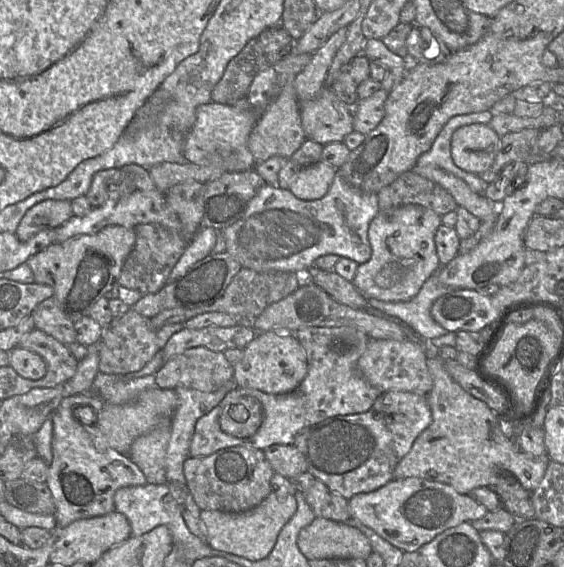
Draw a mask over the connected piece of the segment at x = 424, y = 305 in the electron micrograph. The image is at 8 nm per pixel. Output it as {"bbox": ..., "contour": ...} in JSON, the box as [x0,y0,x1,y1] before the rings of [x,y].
{"bbox":[369,271,452,340],"contour":[[[438,271],[431,275],[418,294],[408,302],[386,302],[369,299],[369,304],[388,317],[394,318],[409,327],[422,340],[439,338],[449,333],[431,316],[433,303],[442,295],[452,291],[440,283]]]}

